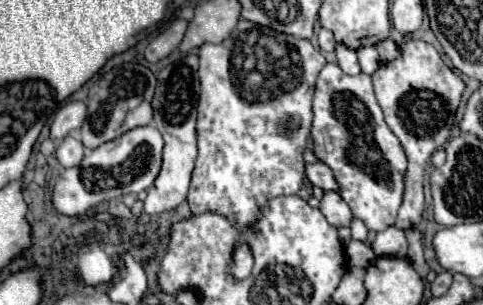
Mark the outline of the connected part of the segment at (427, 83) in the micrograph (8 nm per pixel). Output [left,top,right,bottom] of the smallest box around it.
[373,39,465,229]

